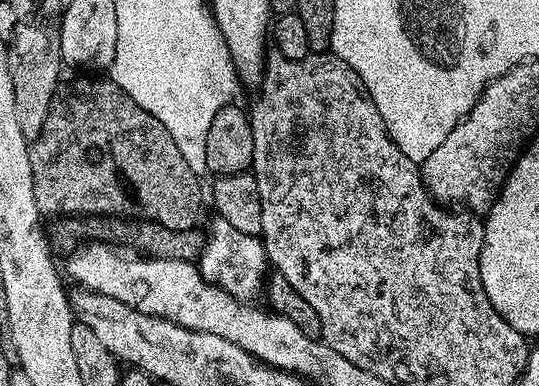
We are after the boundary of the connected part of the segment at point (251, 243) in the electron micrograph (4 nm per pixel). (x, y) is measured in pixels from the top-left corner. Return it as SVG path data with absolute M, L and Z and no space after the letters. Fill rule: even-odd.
M214 217L209 226L209 234L204 239L199 255L199 269L206 282L224 290L233 298L249 304L253 298L262 297L267 286L267 259L265 257L265 243L260 237L247 232L239 232L239 228L231 228L227 220Z

